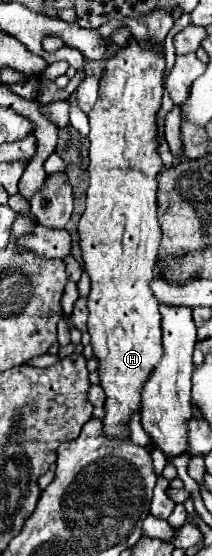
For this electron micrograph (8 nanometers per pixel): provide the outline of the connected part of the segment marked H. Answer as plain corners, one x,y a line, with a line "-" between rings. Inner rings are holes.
130,38
124,48
108,58
106,70
100,80
100,92
94,108
88,114
90,120
90,186
86,210
78,224
80,248
84,268
90,274
90,294
88,294
88,332
92,336
94,356
100,362
100,386
106,392
106,416
104,432
112,438
128,438
128,418
132,412
140,412
140,390
148,374
162,358
162,332
160,332
160,312
158,300
152,296
150,282
154,278
154,266
158,260
158,248
162,240
162,230
158,222
158,174
162,170
162,160
158,154
156,140
156,114
162,104
164,94
164,54
156,46
142,46
136,38

